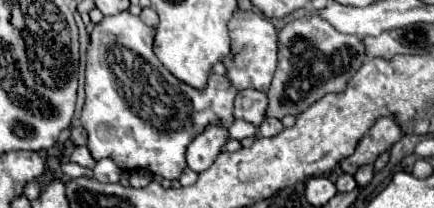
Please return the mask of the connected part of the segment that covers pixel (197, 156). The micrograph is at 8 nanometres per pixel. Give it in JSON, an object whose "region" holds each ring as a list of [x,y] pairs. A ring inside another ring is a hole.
{"region":[[[215,125],[207,127],[187,147],[187,167],[197,173],[205,171],[221,153],[221,147],[225,145],[225,141],[227,141],[227,129],[215,127]]]}

